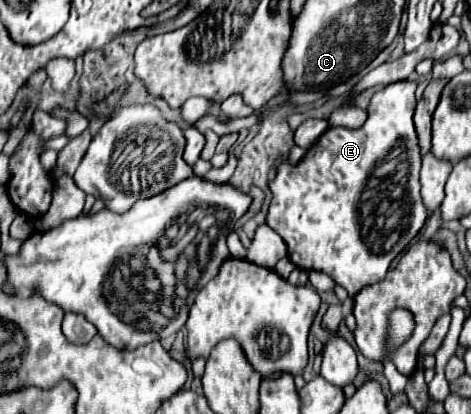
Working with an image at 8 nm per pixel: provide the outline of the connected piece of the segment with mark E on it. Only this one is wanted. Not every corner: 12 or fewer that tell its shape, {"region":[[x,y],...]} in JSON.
{"region":[[413,81],[279,163],[267,225],[349,297],[427,219]]}

